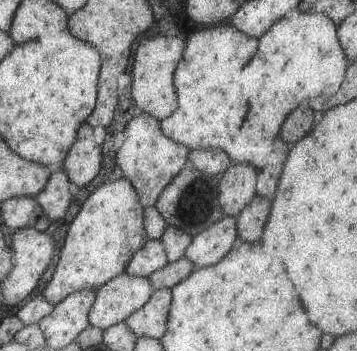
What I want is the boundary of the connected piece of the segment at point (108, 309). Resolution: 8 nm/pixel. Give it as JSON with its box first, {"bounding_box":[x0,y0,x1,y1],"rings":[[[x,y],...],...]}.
{"bounding_box":[88,272,153,330],"rings":[[[125,272],[114,276],[95,289],[88,324],[103,330],[124,321],[149,300],[153,289],[148,277],[136,277]]]}

